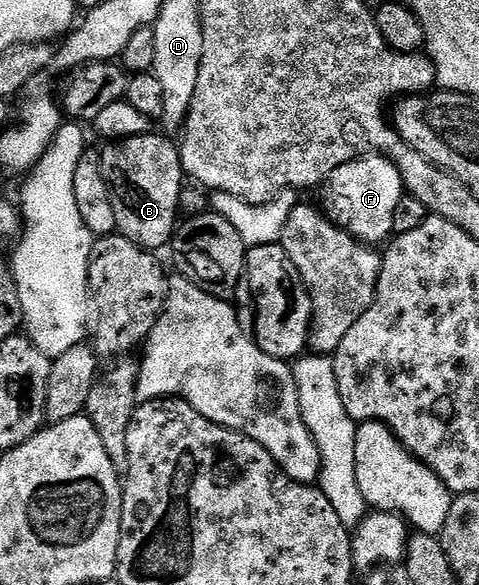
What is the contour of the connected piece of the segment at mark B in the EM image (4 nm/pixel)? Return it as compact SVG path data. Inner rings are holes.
M149 133L118 139L107 144L108 148L100 151L100 168L102 177L106 177L106 185L110 189L110 201L114 205L116 214L116 229L134 245L144 248L145 251L159 252L159 247L167 248L171 244L173 234L178 226L176 214L181 214L180 196L186 190L186 176L184 166L180 163L180 148L172 143L163 134Z

